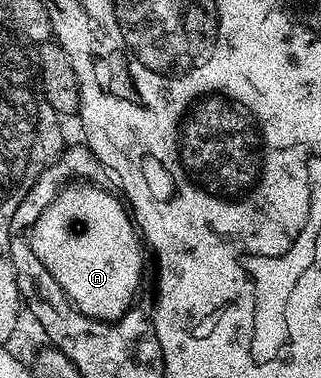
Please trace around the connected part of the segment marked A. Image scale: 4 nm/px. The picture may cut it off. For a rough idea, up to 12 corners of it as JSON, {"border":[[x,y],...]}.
{"border":[[87,180],[29,241],[81,313],[132,309],[144,247],[128,207]]}

